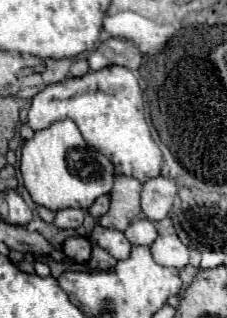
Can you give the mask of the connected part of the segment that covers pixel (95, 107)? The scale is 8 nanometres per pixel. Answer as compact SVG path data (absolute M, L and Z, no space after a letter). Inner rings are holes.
M112 65L100 71L90 71L84 77L48 85L32 97L28 125L34 131L46 129L62 119L72 119L86 143L102 151L112 161L116 177L126 175L144 183L160 175L162 151L150 135L150 127L144 117L142 89L130 69Z

